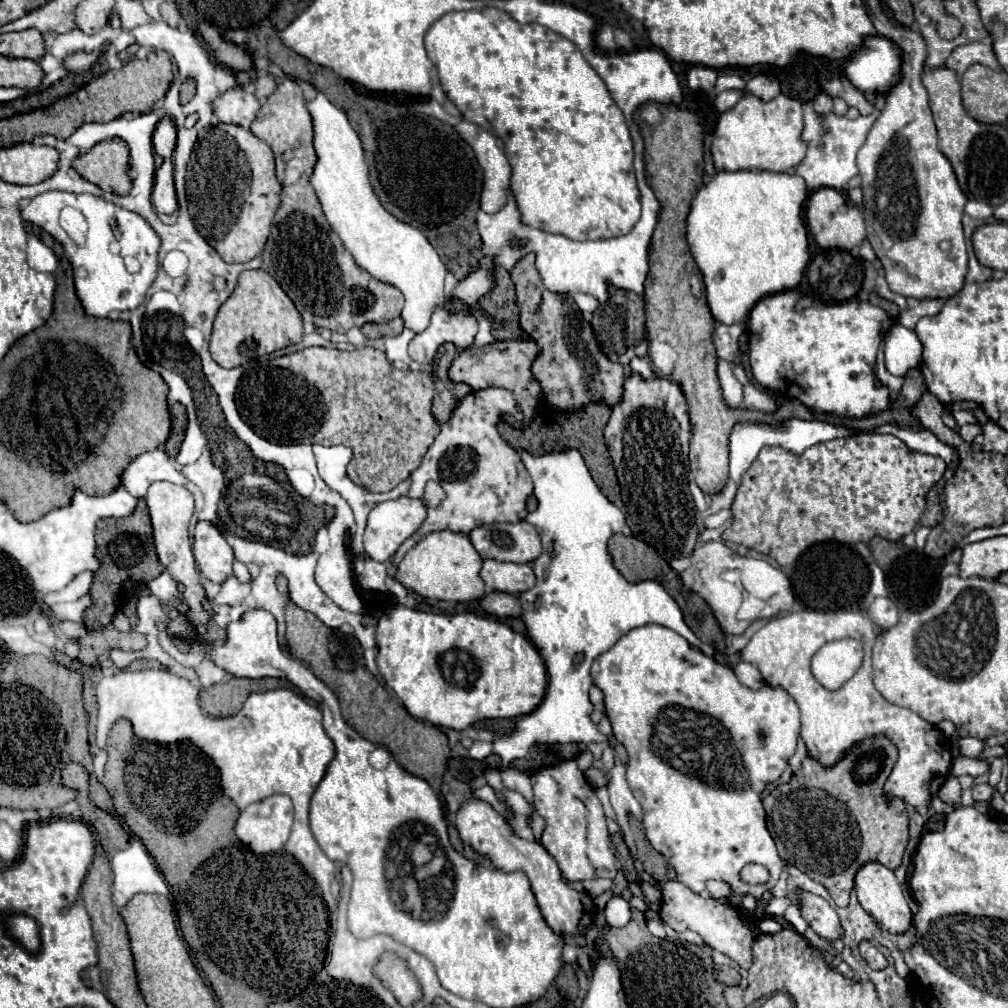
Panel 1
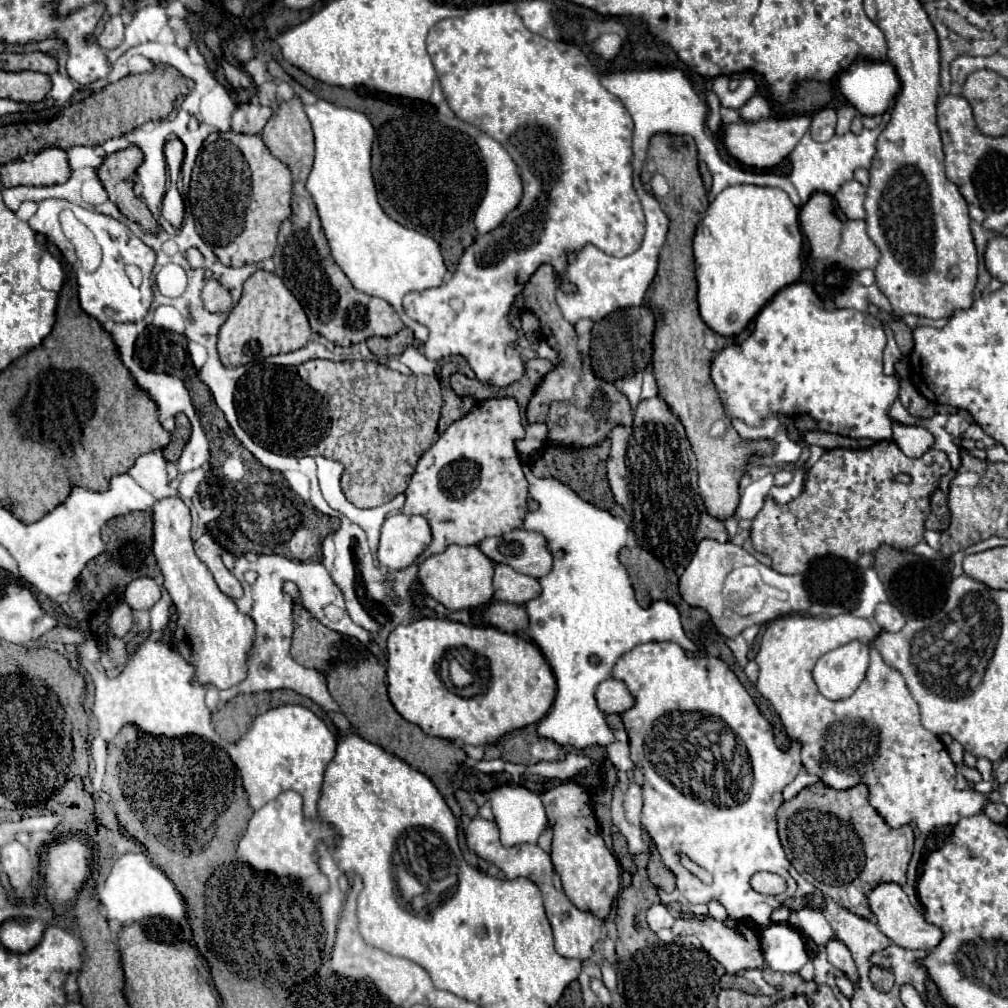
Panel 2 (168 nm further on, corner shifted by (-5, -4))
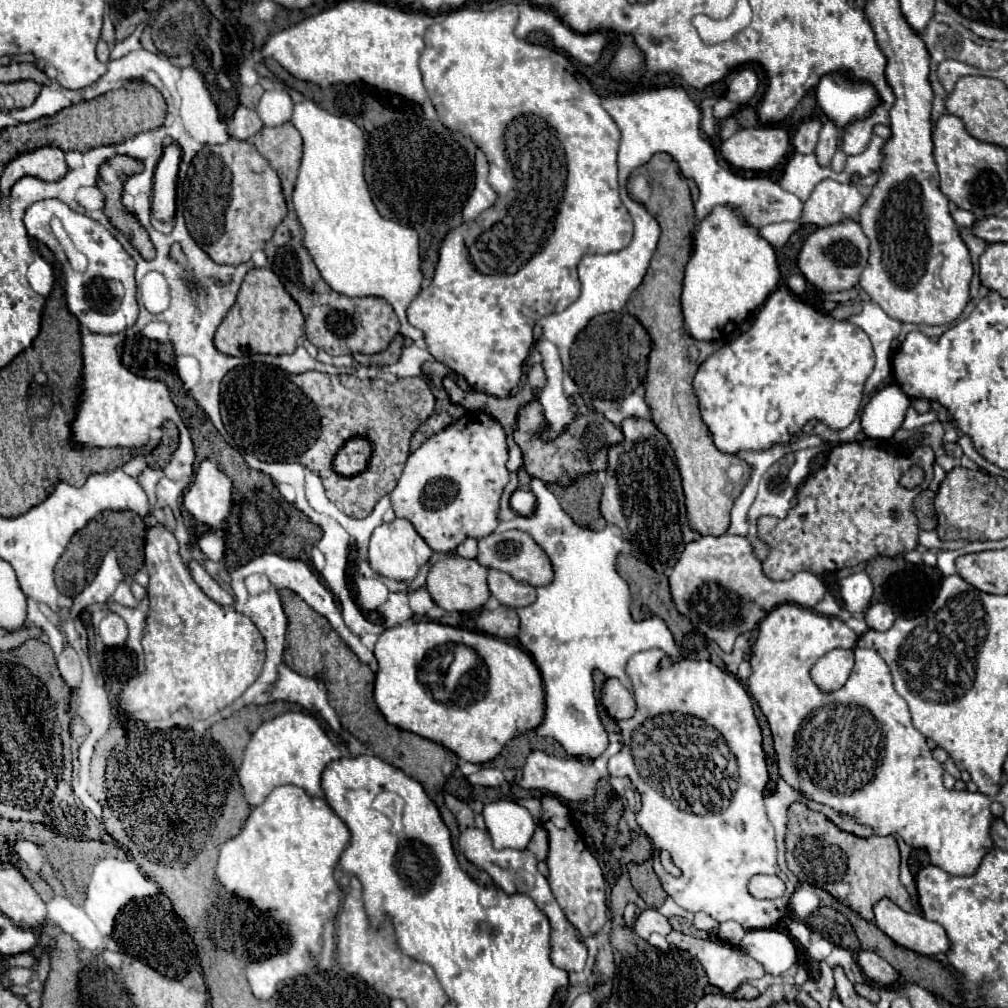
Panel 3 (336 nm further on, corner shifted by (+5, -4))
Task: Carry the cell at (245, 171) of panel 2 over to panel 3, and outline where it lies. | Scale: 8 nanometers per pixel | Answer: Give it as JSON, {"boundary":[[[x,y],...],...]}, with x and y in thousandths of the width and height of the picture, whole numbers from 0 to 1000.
{"boundary":[[[227,137],[223,143],[209,145],[209,151],[217,153],[231,171],[229,202],[223,210],[223,230],[213,242],[197,242],[215,262],[241,262],[249,258],[253,248],[261,248],[269,238],[275,222],[283,216],[285,204],[279,190],[279,179],[267,161],[253,149],[251,143],[235,137]]]}

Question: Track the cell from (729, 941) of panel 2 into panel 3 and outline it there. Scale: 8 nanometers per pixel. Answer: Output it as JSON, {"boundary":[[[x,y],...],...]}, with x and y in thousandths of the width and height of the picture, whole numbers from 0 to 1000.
{"boundary":[[[668,923],[666,927],[662,927],[662,935],[664,937],[670,937],[676,942],[682,942],[686,948],[689,948],[697,956],[697,960],[701,964],[701,970],[703,970],[703,976],[715,980],[721,986],[727,984],[727,982],[731,982],[733,976],[737,976],[739,972],[755,970],[759,966],[759,962],[741,944],[737,944],[733,938],[727,938],[727,937],[723,937],[723,935],[711,931],[711,929],[705,929],[705,931],[689,931],[689,929],[682,929],[678,925],[670,925]]]}

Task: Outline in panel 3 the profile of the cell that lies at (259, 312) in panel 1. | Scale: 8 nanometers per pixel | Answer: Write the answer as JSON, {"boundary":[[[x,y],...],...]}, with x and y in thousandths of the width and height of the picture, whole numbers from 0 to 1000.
{"boundary":[[[251,266],[245,270],[231,306],[225,310],[213,329],[213,345],[225,353],[243,353],[245,345],[249,351],[291,351],[297,333],[301,333],[301,312],[295,300],[283,290],[281,282],[267,266]]]}

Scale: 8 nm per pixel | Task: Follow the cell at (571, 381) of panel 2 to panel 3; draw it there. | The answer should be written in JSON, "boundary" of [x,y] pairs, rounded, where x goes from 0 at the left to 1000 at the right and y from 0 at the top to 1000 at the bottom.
{"boundary":[[[568,391],[570,403],[572,403],[572,413],[570,417],[563,423],[561,429],[557,429],[551,435],[539,437],[539,403],[531,395],[525,401],[521,401],[515,407],[513,413],[513,425],[511,425],[511,438],[519,446],[519,462],[525,468],[525,472],[535,474],[539,478],[557,478],[557,480],[566,480],[572,470],[586,470],[602,464],[602,444],[618,437],[618,429],[614,423],[604,419],[600,411],[592,407],[584,407],[582,401],[574,391]]]}

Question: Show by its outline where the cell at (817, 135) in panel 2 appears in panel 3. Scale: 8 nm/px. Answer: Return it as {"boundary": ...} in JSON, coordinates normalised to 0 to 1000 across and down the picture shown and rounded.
{"boundary":[[[805,117],[805,119],[799,119],[791,133],[787,135],[787,145],[791,151],[807,151],[809,145],[811,145],[811,139],[813,139],[813,129],[814,129],[814,121],[811,117]]]}

